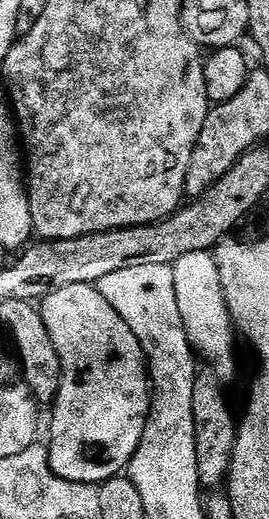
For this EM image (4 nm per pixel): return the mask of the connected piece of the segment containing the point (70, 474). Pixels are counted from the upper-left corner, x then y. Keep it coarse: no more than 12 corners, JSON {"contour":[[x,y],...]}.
{"contour":[[97,285],[41,299],[50,466],[101,484],[142,442],[147,355]]}

